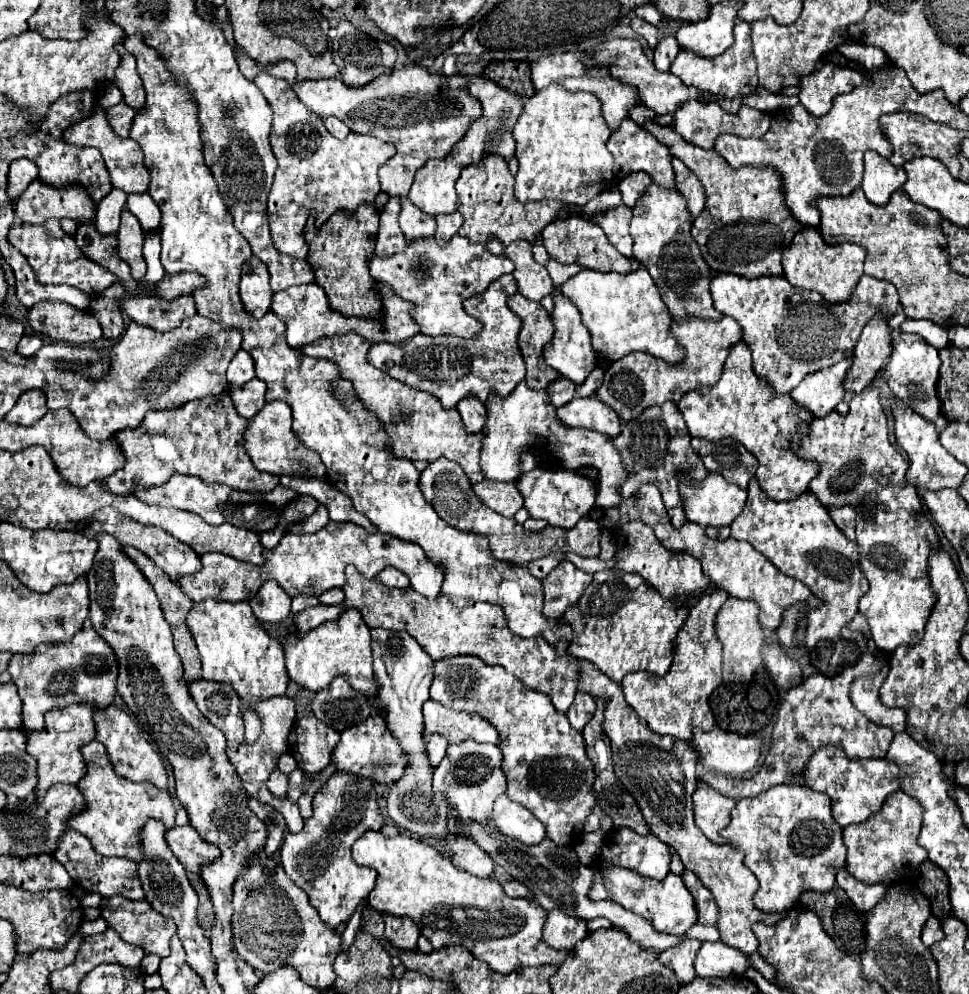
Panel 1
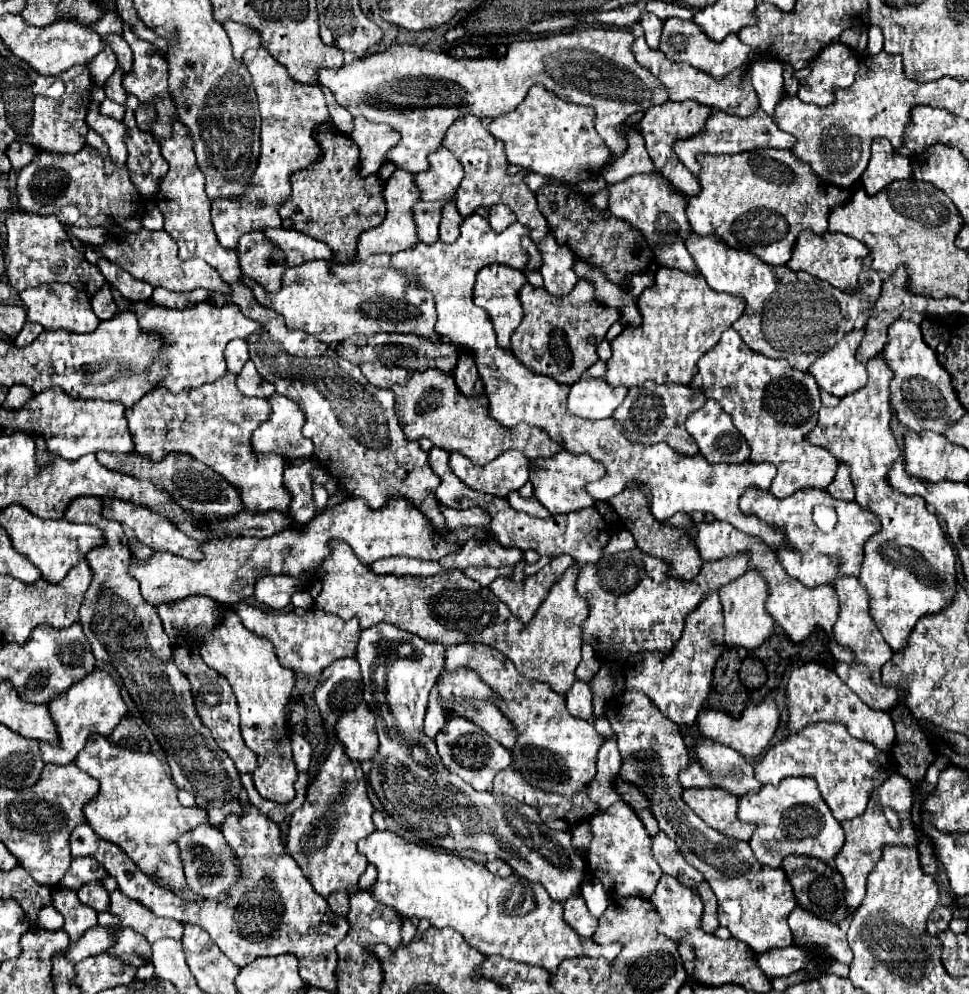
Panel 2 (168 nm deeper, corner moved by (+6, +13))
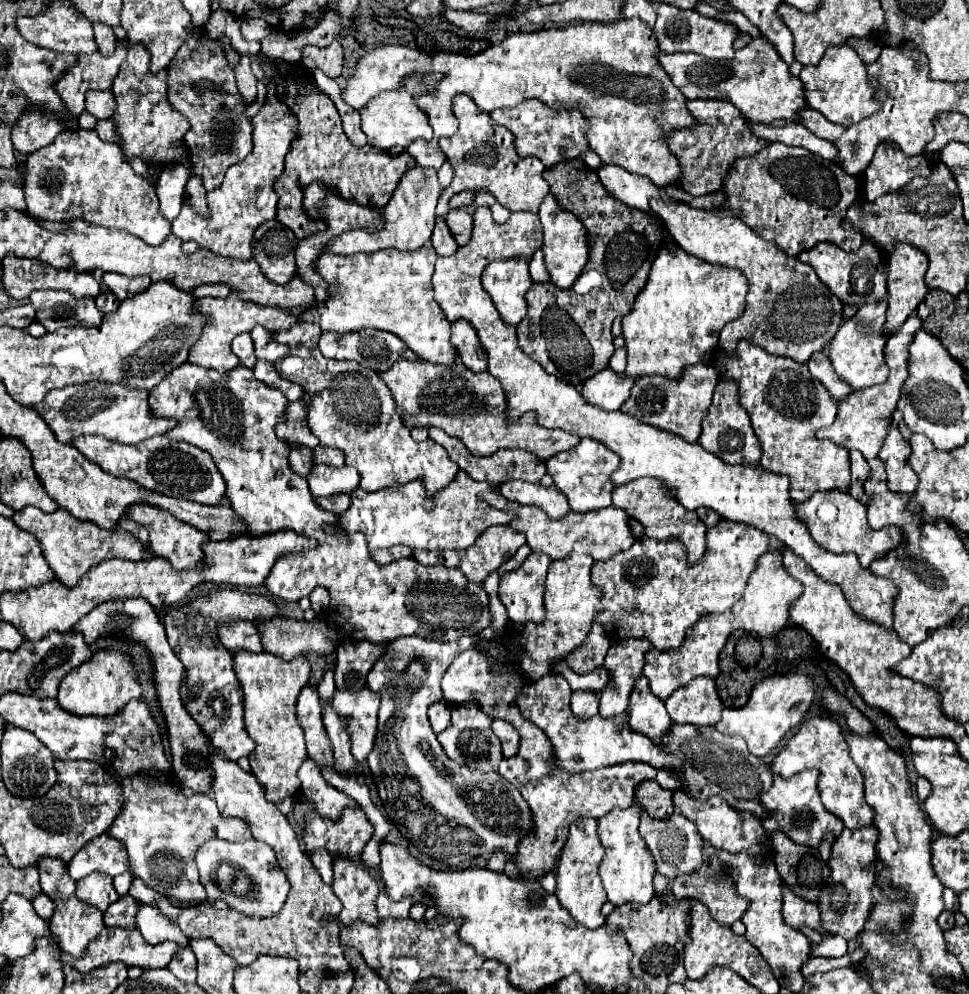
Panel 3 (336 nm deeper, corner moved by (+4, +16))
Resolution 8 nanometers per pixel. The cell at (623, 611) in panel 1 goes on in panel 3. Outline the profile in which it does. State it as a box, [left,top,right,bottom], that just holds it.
[591,520,769,650]

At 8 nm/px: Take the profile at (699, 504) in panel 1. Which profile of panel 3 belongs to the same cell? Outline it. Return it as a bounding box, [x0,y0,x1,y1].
[433,206,899,628]

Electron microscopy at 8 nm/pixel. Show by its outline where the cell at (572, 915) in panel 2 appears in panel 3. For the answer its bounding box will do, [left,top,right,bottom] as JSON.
[557,818,607,928]

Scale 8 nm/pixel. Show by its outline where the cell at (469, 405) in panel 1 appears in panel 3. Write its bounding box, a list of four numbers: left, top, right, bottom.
[451,320,487,372]

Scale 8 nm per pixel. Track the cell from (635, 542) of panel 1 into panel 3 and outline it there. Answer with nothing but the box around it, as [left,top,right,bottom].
[613,478,707,564]

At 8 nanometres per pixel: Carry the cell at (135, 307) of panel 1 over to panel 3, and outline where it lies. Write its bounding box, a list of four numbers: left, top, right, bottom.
[195,284,233,298]

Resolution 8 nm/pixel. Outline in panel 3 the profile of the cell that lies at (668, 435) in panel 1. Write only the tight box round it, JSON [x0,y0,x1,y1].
[621,364,719,442]

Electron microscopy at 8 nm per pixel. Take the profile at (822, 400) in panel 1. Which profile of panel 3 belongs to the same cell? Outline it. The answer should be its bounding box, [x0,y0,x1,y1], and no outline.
[829,306,889,390]

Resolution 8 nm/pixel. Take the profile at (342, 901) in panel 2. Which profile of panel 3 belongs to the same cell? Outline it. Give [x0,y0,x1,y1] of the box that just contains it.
[311,852,331,884]

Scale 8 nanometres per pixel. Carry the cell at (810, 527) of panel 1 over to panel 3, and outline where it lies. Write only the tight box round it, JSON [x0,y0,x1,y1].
[795,490,905,566]

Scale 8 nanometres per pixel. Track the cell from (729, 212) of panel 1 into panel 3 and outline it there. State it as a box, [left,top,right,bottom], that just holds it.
[719,142,865,256]

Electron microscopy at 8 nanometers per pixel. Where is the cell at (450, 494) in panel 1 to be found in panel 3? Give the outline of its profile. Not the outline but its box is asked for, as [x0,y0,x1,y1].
[481,492,635,560]

